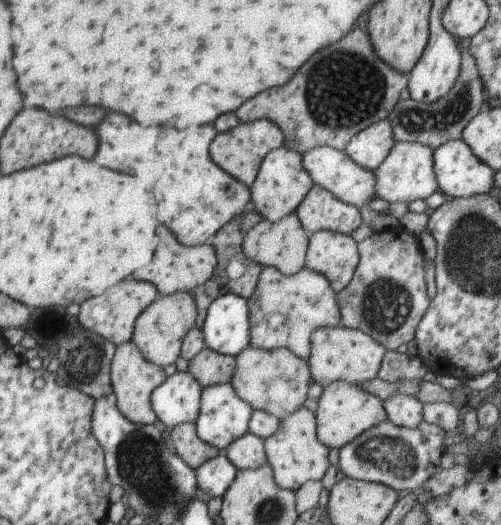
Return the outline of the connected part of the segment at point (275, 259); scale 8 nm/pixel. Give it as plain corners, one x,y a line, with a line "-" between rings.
295,213
287,214
280,221
268,222
266,219
254,225
249,230
245,238
242,250
245,251
245,257
257,262
263,267
274,267
281,271
283,275
293,275
304,268
306,234
301,226
301,221

